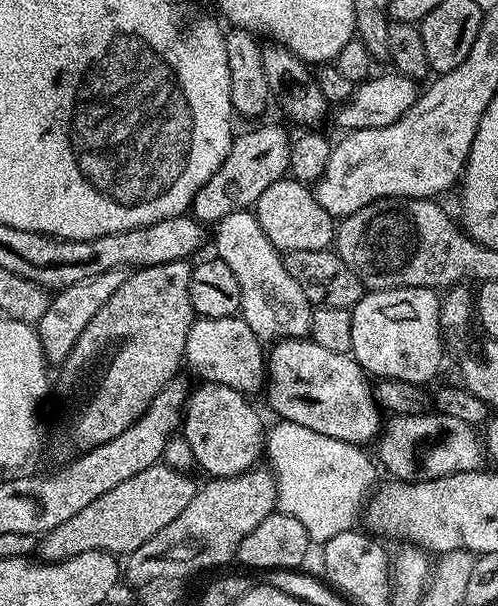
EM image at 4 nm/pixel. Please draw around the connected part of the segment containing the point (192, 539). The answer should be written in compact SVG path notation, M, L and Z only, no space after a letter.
M252 468L232 478L211 478L204 486L202 483L177 520L165 524L157 536L126 555L125 582L138 588L154 578L187 580L198 570L223 566L230 558L234 559L241 540L277 510L275 479L270 469L259 469Z

